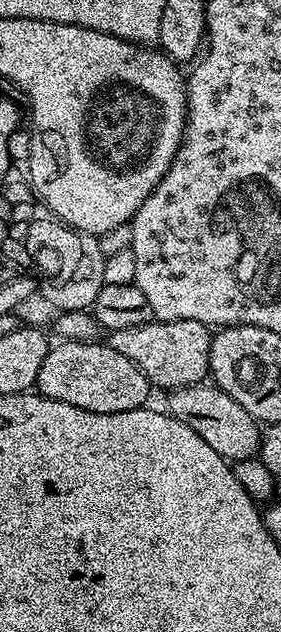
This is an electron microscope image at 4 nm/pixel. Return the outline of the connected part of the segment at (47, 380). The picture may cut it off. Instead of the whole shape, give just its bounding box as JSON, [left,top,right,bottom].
[36,341,152,414]

